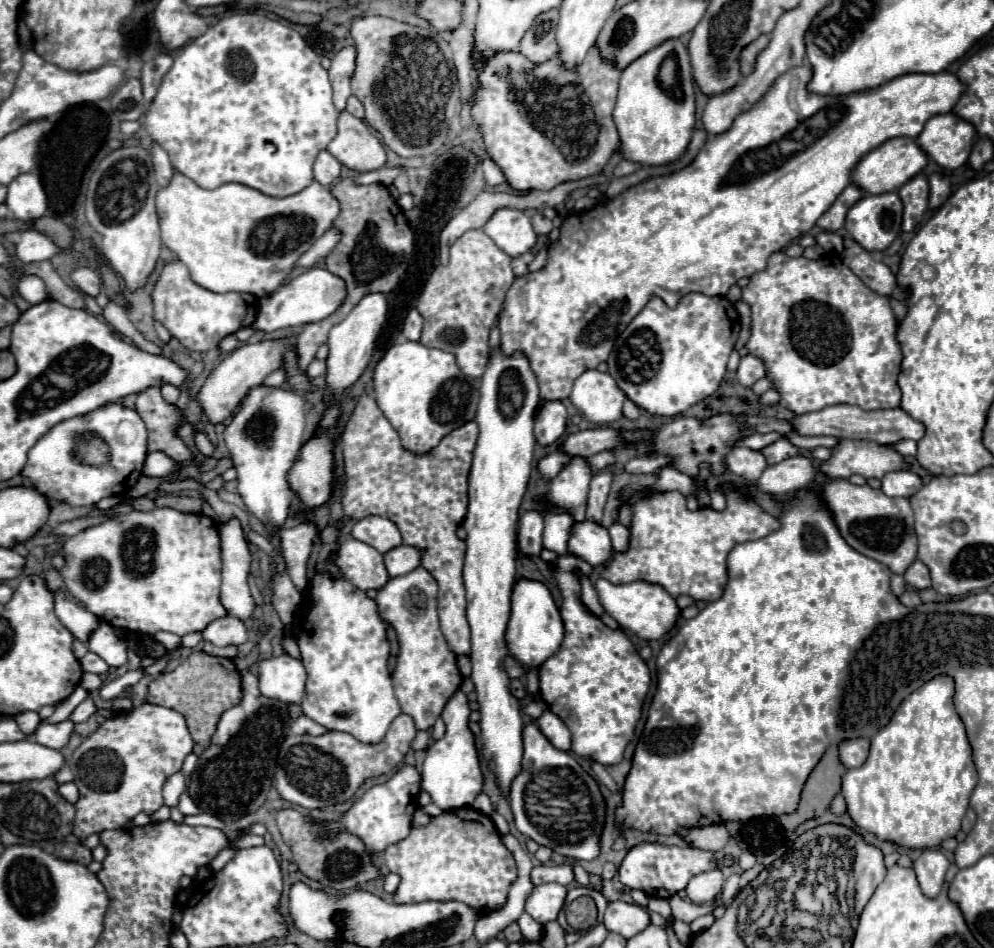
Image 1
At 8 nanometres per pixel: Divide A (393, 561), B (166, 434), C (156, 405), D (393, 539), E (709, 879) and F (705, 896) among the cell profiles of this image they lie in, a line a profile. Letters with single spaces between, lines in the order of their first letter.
A
B C
D
E F

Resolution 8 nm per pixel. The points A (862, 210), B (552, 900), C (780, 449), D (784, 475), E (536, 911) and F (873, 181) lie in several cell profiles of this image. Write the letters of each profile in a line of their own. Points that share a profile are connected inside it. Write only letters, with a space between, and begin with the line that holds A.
A
B E
C
D
F

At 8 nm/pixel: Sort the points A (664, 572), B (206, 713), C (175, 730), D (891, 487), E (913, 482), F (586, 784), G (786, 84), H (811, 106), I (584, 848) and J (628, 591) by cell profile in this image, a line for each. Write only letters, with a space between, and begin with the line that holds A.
A
B
C
D E
F I
G H
J

